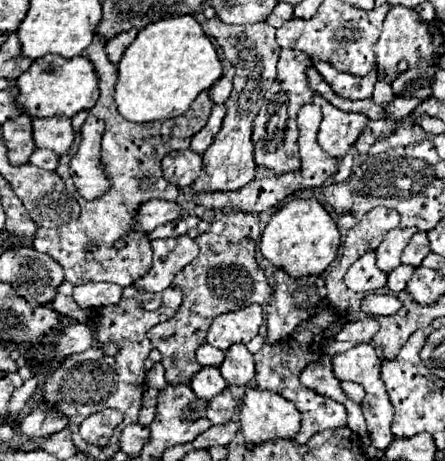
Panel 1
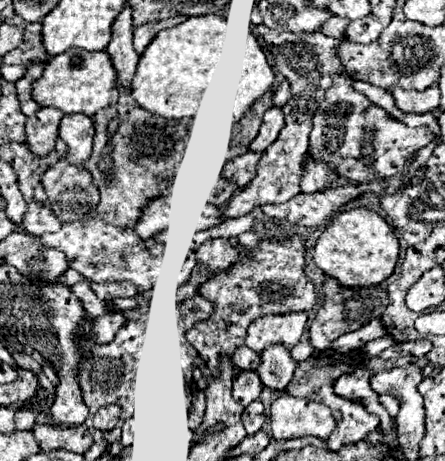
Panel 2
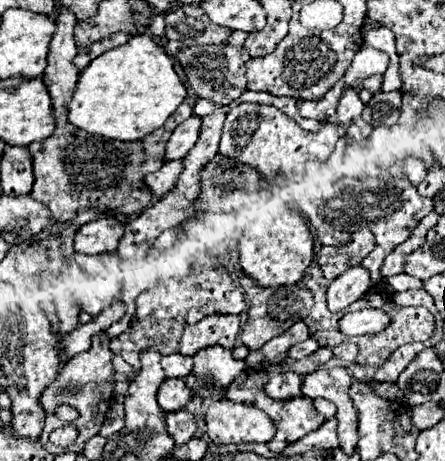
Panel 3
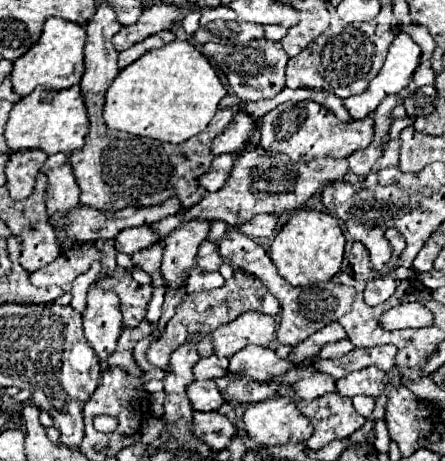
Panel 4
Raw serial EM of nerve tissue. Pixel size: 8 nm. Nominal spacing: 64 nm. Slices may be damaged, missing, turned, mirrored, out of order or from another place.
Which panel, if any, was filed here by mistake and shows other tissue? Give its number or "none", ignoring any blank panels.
none

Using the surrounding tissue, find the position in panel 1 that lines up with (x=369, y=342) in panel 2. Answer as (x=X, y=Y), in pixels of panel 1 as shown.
(x=321, y=327)

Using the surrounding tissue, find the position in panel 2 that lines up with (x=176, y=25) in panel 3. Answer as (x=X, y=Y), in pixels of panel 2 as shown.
(x=264, y=9)

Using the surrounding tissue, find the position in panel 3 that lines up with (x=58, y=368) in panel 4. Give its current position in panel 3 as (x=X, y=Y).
(x=21, y=355)

